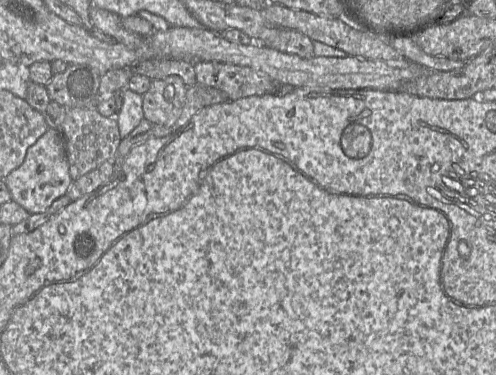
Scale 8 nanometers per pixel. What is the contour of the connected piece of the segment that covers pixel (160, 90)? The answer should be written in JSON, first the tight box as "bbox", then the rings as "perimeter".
{"bbox":[142,75,187,125],"perimeter":[[[177,75],[152,80],[149,90],[142,95],[144,118],[157,125],[175,121],[182,111],[187,89]]]}

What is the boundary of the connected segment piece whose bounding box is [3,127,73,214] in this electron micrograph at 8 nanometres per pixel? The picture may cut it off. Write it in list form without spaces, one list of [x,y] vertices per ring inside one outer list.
[[[50,128],[26,152],[23,163],[3,179],[12,200],[30,214],[45,212],[59,197],[66,195],[72,185],[64,140],[58,128]]]

